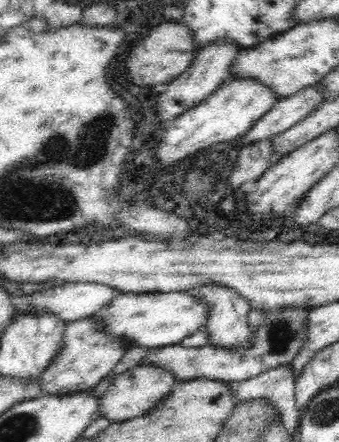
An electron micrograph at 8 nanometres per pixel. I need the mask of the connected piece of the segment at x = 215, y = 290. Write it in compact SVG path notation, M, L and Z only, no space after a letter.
M209 282L189 288L192 296L202 299L210 307L210 318L206 327L209 342L222 347L247 345L252 328L246 323L250 303L234 288Z

